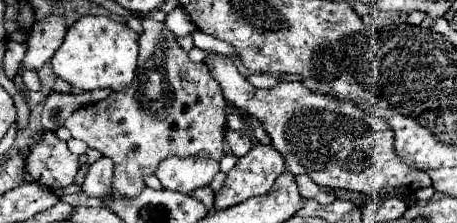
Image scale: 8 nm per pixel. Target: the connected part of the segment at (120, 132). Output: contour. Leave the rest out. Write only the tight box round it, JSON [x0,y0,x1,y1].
[65,17,225,197]

